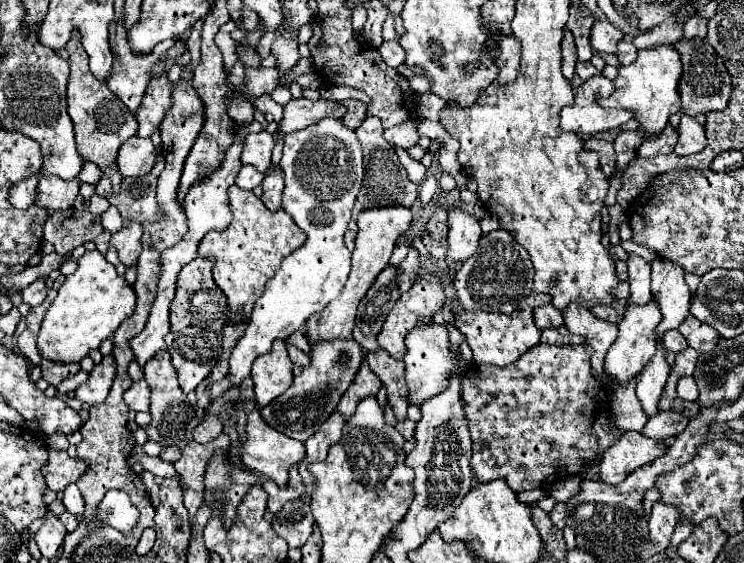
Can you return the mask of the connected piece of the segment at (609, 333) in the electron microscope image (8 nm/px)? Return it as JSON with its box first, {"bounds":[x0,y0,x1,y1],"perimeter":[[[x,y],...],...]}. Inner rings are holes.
{"bounds":[562,305,618,383],"perimeter":[[[568,305],[566,309],[562,309],[562,313],[564,313],[566,329],[574,335],[582,335],[584,341],[594,349],[592,373],[594,373],[596,381],[602,383],[604,381],[602,363],[604,363],[604,357],[606,357],[610,345],[616,341],[618,327],[596,319],[588,309],[582,309],[582,305]]]}

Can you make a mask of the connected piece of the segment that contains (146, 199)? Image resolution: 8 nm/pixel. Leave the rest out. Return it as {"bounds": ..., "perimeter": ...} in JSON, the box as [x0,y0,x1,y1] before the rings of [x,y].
{"bounds":[96,175,164,223],"perimeter":[[[156,175],[136,177],[136,197],[132,197],[128,191],[114,195],[110,179],[102,177],[96,185],[96,193],[114,205],[124,219],[138,221],[138,223],[154,223],[164,217],[164,213],[158,207],[156,201]]]}

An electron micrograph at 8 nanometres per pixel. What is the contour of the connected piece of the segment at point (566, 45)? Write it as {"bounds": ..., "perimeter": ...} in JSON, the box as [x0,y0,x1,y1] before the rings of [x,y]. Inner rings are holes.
{"bounds":[562,33,576,81],"perimeter":[[[564,33],[562,39],[562,73],[568,81],[573,79],[575,75],[576,65],[576,45],[574,45],[574,37],[570,33]]]}

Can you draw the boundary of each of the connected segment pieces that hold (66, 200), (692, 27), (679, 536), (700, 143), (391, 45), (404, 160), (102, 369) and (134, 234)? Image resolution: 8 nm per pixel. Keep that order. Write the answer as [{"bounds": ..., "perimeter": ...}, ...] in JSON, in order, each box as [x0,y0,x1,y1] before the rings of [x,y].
[{"bounds":[34,175,80,213],"perimeter":[[[48,175],[48,177],[40,179],[34,203],[38,207],[46,209],[48,213],[70,209],[74,199],[76,199],[76,195],[78,195],[78,189],[80,189],[80,181],[78,179],[62,181],[60,177]]]},{"bounds":[684,15,708,39],"perimeter":[[[694,15],[692,19],[688,19],[684,23],[684,37],[686,39],[694,39],[694,37],[706,37],[706,25],[708,25],[708,19],[706,17],[700,17],[700,15]]]},{"bounds":[670,521,692,547],"perimeter":[[[682,521],[680,525],[676,525],[676,529],[674,529],[674,535],[672,535],[672,541],[670,541],[670,547],[676,547],[678,543],[682,543],[688,535],[692,533],[692,523],[686,523],[686,521]]]},{"bounds":[674,115,706,155],"perimeter":[[[684,115],[680,125],[678,125],[678,143],[674,147],[676,155],[692,155],[702,151],[706,145],[704,137],[704,127],[694,119]]]},{"bounds":[378,41,406,69],"perimeter":[[[398,41],[382,43],[382,47],[380,47],[378,51],[380,51],[382,59],[386,61],[386,65],[390,65],[390,67],[394,67],[394,69],[398,69],[398,67],[406,61],[406,53],[404,53],[404,49],[400,47]]]},{"bounds":[394,147,426,183],"perimeter":[[[394,147],[394,151],[396,151],[396,155],[398,155],[400,163],[404,165],[404,169],[408,171],[408,175],[410,175],[412,183],[422,183],[422,181],[424,181],[424,177],[426,177],[426,169],[424,169],[424,165],[422,165],[420,161],[414,161],[414,159],[404,151],[404,149]]]},{"bounds":[76,355,116,405],"perimeter":[[[108,355],[98,365],[94,365],[94,369],[88,375],[88,381],[76,387],[76,397],[88,405],[102,403],[108,397],[114,377],[116,377],[116,361],[112,355]]]},{"bounds":[110,227,142,269],"perimeter":[[[124,227],[110,239],[110,245],[118,251],[118,259],[124,263],[126,269],[138,263],[138,255],[142,249],[140,237],[142,237],[142,227]]]}]

